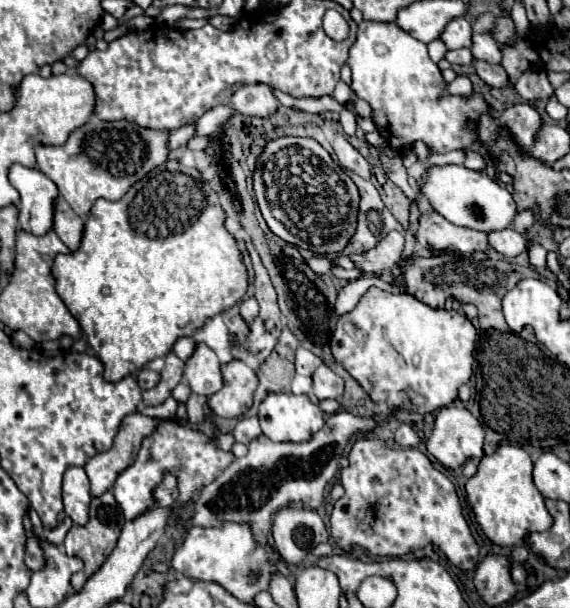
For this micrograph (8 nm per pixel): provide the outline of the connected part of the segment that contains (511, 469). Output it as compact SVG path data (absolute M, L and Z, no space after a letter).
M499 445L493 455L485 455L477 473L467 481L465 491L483 533L501 547L523 545L527 533L545 531L553 523L543 495L533 483L531 457L520 445Z

